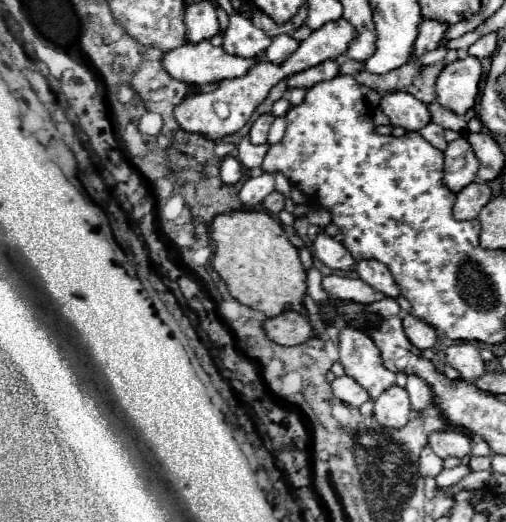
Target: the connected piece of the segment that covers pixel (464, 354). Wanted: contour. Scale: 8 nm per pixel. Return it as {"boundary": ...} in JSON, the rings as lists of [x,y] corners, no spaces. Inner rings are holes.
{"boundary":[[[461,342],[461,344],[449,346],[445,356],[447,356],[447,364],[451,364],[455,370],[459,370],[459,374],[467,382],[473,382],[477,376],[481,376],[485,372],[483,358],[479,356],[479,348],[475,344]]]}

